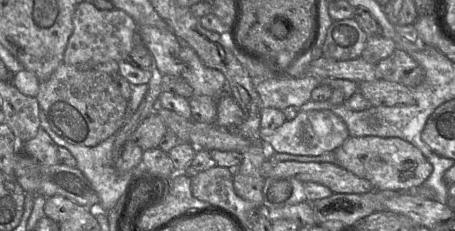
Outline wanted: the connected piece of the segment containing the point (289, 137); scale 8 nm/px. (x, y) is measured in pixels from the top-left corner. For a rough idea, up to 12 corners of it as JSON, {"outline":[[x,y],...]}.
{"outline":[[330,110],[299,111],[262,141],[270,152],[318,156],[349,138]]}

